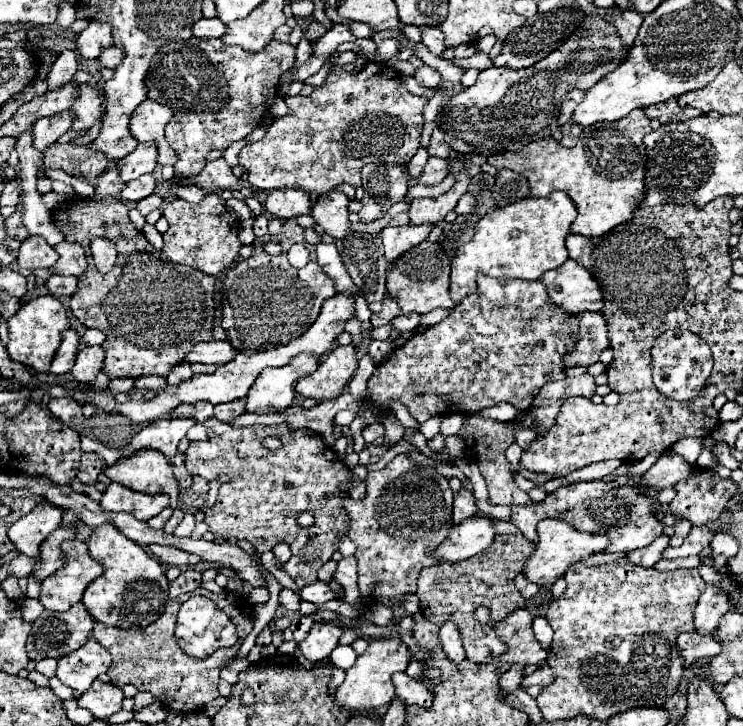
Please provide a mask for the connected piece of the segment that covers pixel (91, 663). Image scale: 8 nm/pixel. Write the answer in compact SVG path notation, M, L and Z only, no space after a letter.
M87 638L87 642L79 650L59 660L57 678L65 686L83 694L91 688L95 678L99 678L109 670L109 666L111 666L111 654L105 648L101 648L99 642Z

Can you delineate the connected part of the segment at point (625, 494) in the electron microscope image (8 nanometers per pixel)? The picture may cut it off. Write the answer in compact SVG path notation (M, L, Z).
M617 478L609 482L607 480L577 482L547 494L547 498L539 504L513 506L509 522L515 524L527 540L535 542L537 536L535 526L543 518L561 518L581 532L605 534L609 536L609 552L623 552L623 554L633 552L637 548L645 548L647 544L651 544L651 540L659 538L665 528L665 524L655 518L655 502L651 496L645 494L645 488L633 484L633 480L619 484Z

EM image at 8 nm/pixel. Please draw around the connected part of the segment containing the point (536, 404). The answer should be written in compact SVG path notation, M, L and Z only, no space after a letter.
M583 374L579 378L565 378L559 382L545 384L539 394L533 400L533 406L529 408L531 414L535 414L535 420L531 428L537 428L537 438L543 436L557 420L559 408L567 398L573 396L583 396L583 398L593 398L595 394L595 380L589 374Z

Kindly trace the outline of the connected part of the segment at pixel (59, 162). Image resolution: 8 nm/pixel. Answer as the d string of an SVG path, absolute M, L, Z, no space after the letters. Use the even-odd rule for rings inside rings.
M53 144L43 152L43 166L49 170L63 170L71 176L95 178L107 168L107 158L103 152L95 150L91 144Z

